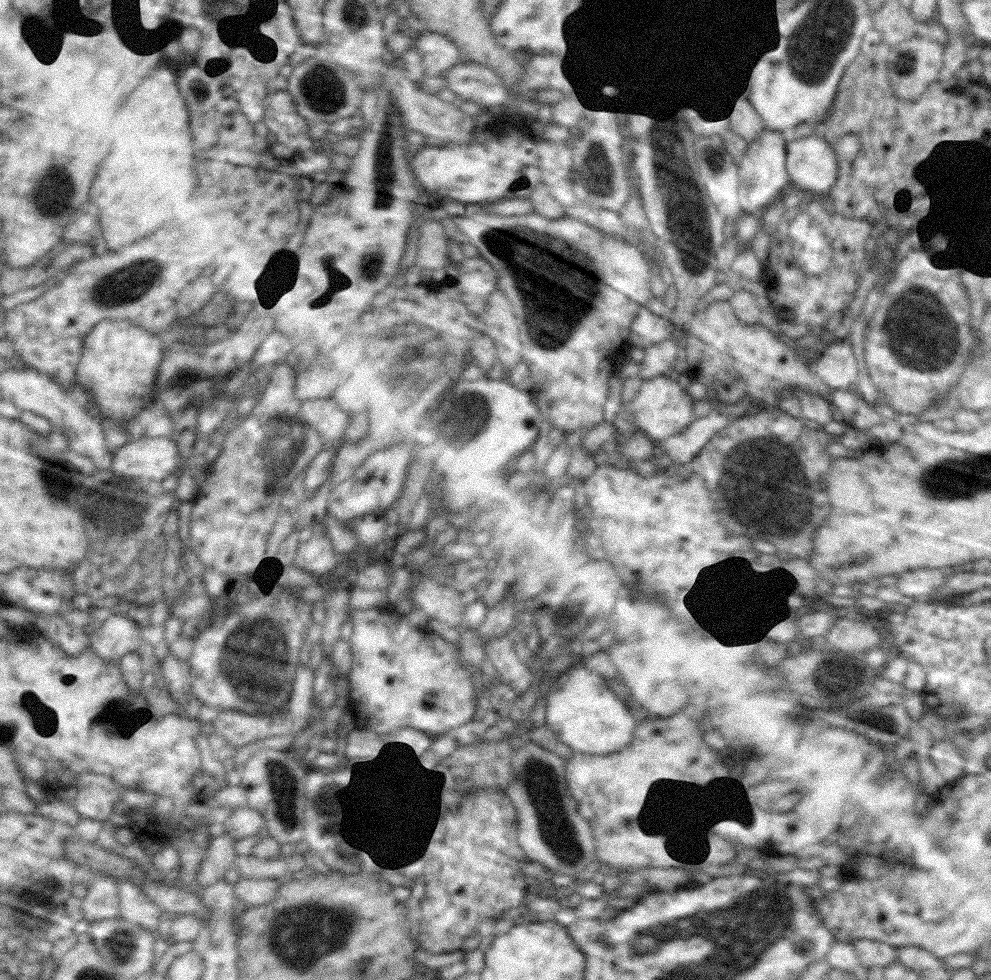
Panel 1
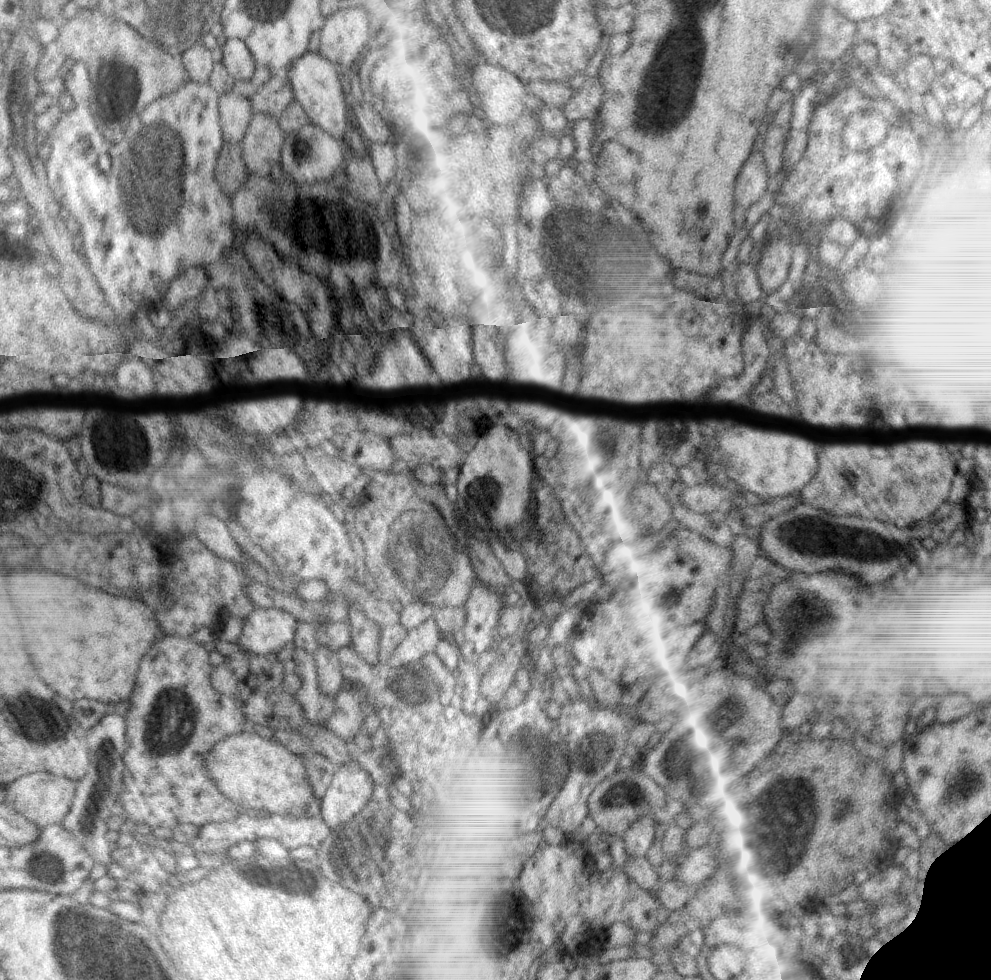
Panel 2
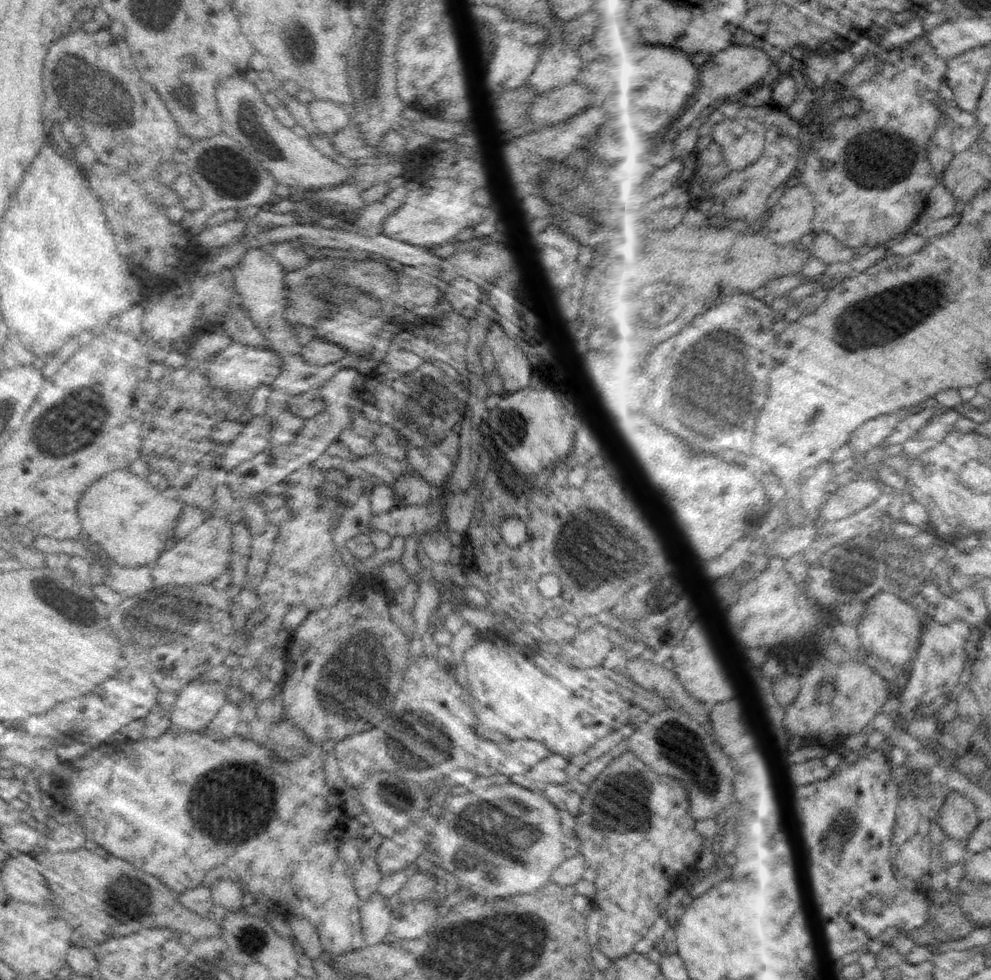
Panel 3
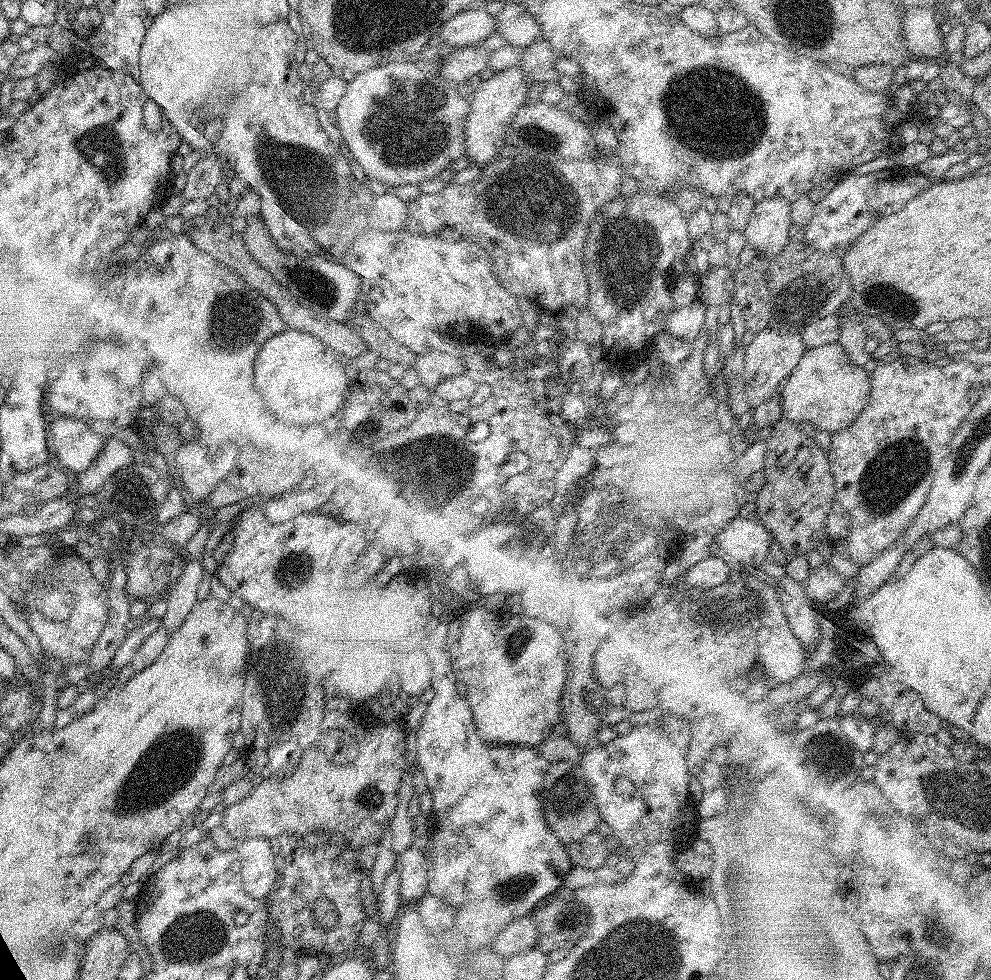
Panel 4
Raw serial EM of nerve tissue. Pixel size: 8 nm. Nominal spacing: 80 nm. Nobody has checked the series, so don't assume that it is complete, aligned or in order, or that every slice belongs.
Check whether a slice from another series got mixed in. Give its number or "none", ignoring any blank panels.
none

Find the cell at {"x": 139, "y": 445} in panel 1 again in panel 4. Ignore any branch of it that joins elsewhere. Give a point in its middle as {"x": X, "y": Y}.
{"x": 768, "y": 361}

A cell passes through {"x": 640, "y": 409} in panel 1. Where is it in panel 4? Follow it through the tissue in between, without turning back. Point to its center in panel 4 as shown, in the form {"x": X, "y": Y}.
{"x": 366, "y": 672}

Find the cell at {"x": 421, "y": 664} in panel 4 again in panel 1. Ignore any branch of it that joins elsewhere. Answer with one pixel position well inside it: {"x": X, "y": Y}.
{"x": 656, "y": 361}

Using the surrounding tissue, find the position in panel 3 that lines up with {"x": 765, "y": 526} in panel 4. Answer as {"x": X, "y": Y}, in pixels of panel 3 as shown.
{"x": 228, "y": 381}

